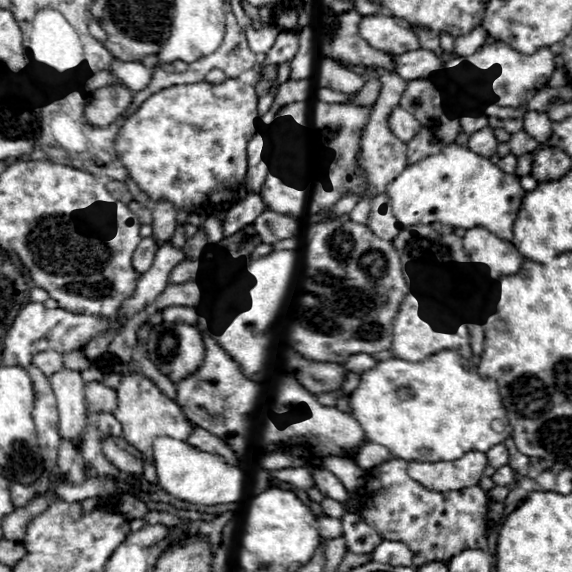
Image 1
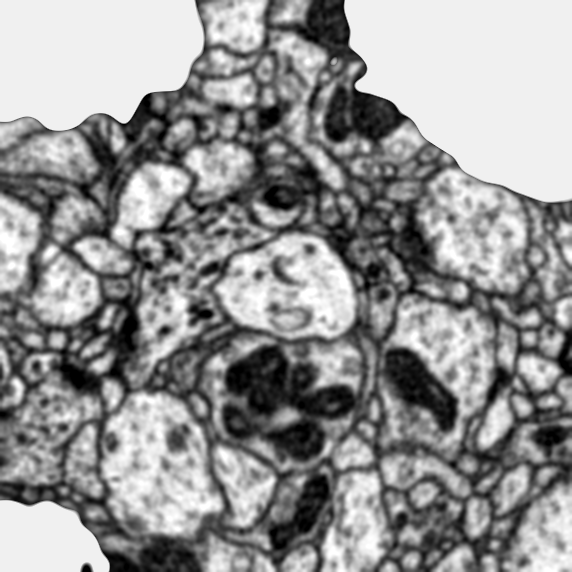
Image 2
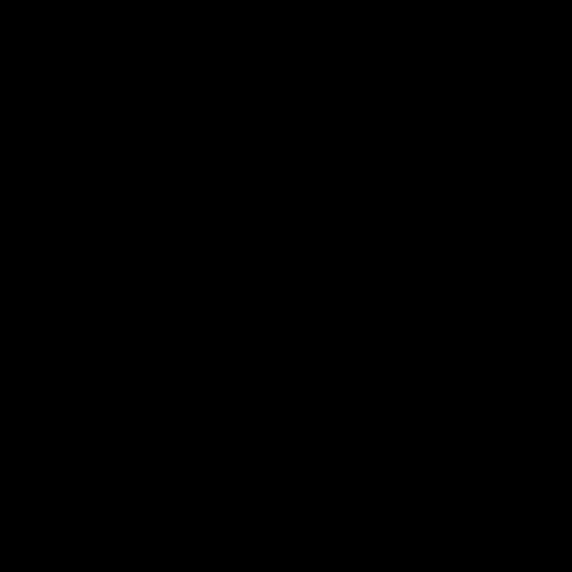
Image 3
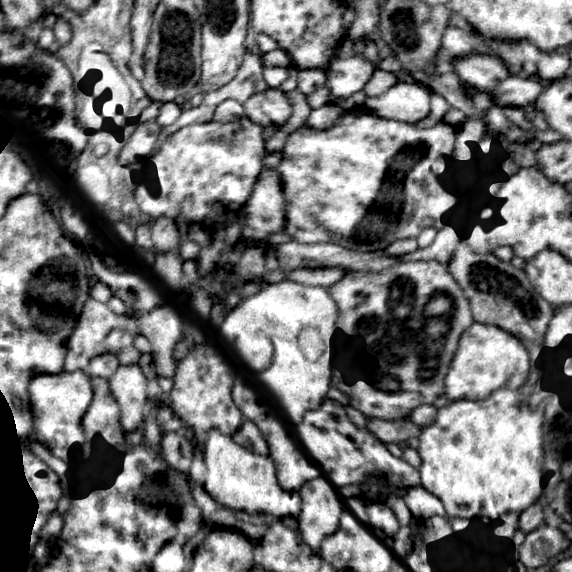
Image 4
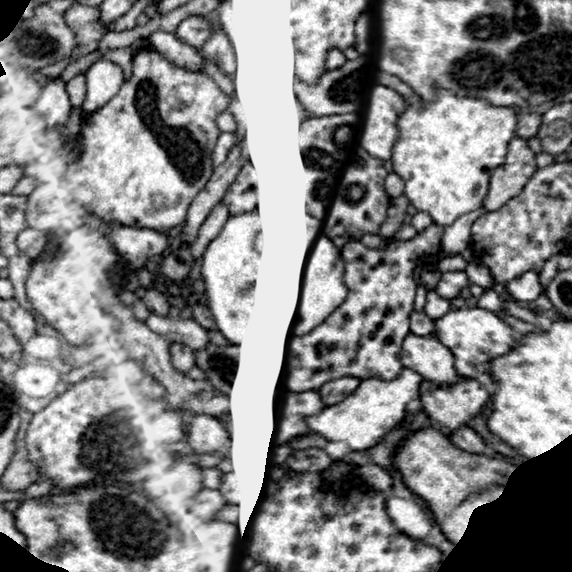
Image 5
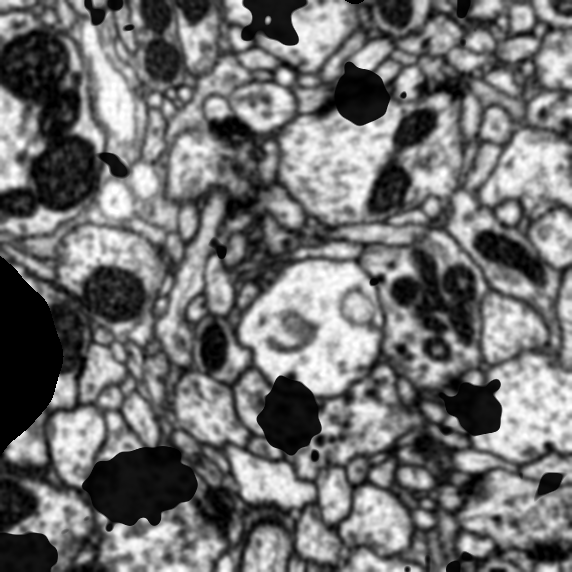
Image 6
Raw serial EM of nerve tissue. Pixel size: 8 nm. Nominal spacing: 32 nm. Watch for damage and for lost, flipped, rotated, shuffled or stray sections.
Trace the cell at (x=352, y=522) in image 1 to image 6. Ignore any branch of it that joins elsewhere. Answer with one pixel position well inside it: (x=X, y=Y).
(x=478, y=549)

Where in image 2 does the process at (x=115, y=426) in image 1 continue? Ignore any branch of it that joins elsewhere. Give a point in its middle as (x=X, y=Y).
(x=207, y=128)

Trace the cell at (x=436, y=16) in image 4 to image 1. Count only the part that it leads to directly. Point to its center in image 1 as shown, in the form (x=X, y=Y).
(x=335, y=23)

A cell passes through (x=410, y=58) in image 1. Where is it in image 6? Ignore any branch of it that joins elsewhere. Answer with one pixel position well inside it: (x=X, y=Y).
(x=523, y=46)

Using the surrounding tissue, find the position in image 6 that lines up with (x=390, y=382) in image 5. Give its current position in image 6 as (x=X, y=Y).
(x=299, y=483)

